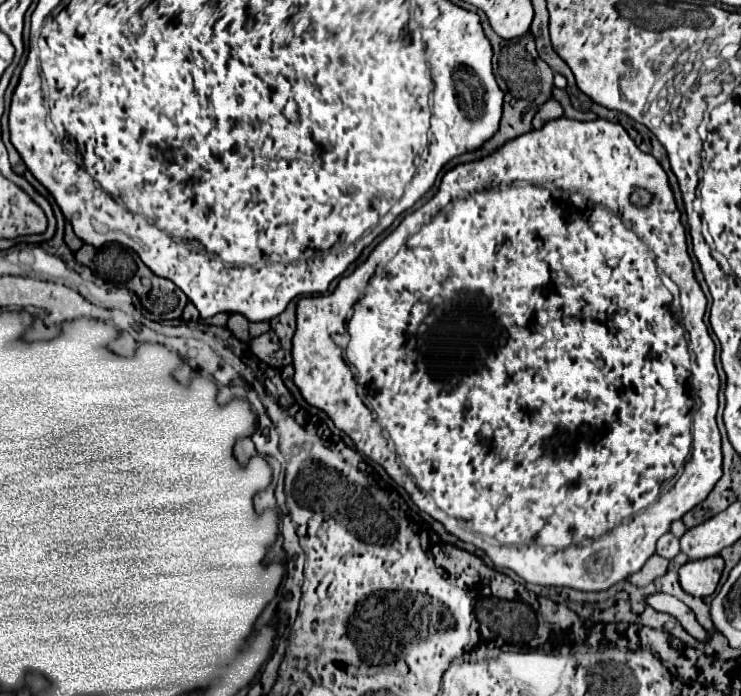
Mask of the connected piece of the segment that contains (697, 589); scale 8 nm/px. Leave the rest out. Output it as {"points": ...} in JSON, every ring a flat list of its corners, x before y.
{"points":[[703,558,695,562,685,562,679,568,679,584,687,594,693,596,711,596,719,584,723,572,723,558]]}

